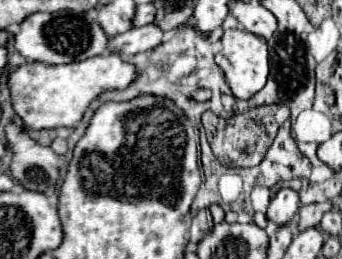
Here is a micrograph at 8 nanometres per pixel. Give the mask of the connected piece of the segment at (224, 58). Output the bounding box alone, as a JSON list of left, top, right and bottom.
[215,28,269,100]

